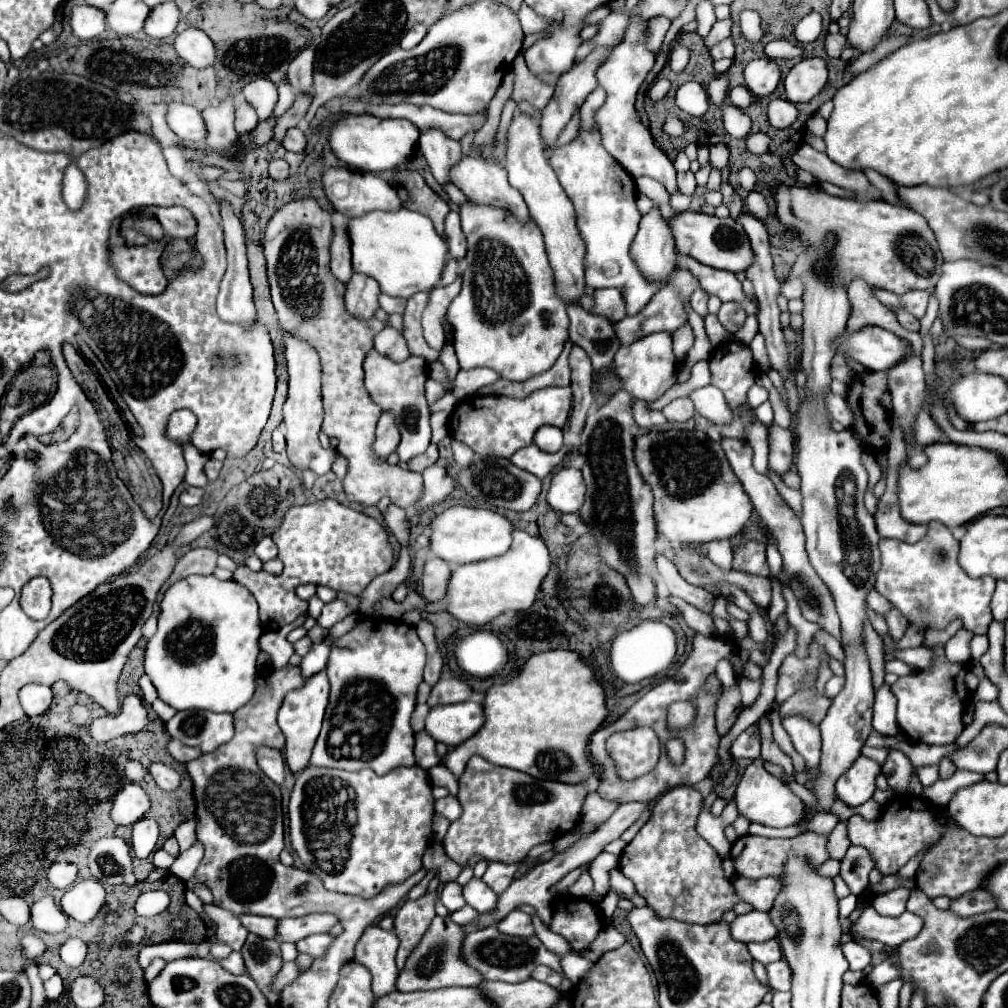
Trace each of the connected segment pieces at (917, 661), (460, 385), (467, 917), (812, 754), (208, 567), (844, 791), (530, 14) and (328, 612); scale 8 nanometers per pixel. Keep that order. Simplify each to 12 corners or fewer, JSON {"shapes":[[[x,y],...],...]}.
{"shapes":[[[924,646],[898,650],[894,658],[914,666],[930,666],[932,652]],[[490,368],[460,370],[454,380],[458,400],[494,384],[498,374]],[[464,906],[450,914],[460,926],[468,926],[478,918],[472,906]],[[784,718],[806,768],[820,764],[820,730],[804,718]],[[192,548],[178,560],[172,576],[160,588],[193,574],[213,574],[218,553],[210,548]],[[858,756],[836,782],[838,798],[860,806],[874,794],[880,764]],[[526,4],[518,10],[522,30],[528,34],[538,34],[546,26]],[[342,600],[324,604],[316,624],[332,628],[350,614]]]}

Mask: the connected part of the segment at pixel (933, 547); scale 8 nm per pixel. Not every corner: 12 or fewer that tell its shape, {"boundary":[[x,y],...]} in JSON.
{"boundary":[[930,522],[916,544],[880,538],[874,586],[908,618],[988,632],[996,580],[958,566]]}

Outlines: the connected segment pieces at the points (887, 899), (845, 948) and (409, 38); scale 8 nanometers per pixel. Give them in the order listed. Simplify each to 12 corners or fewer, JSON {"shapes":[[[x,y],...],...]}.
{"shapes":[[[908,888],[876,896],[872,906],[882,916],[906,910]],[[852,940],[842,944],[850,970],[864,970],[870,952]],[[424,24],[414,26],[400,42],[404,50],[418,46],[426,36]]]}

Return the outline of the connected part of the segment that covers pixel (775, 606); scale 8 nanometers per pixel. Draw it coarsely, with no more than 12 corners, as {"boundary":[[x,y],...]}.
{"boundary":[[772,579],[768,615],[772,624],[786,610],[778,580]]}

